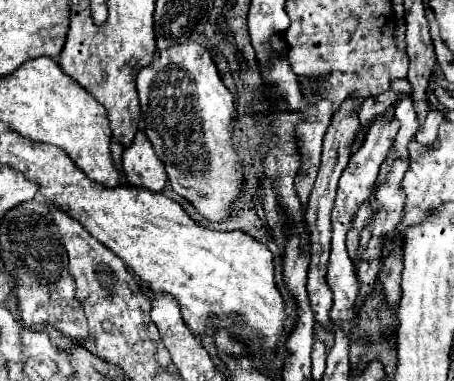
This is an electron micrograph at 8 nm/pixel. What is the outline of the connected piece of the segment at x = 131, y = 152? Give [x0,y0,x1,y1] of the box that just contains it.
[123,131,167,193]

